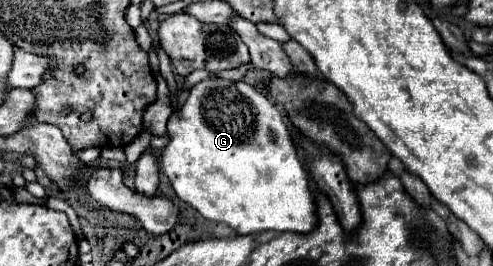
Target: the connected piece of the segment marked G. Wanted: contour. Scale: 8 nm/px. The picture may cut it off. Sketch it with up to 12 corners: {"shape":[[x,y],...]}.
{"shape":[[200,81],[160,169],[240,235],[306,233],[316,195],[256,87]]}

